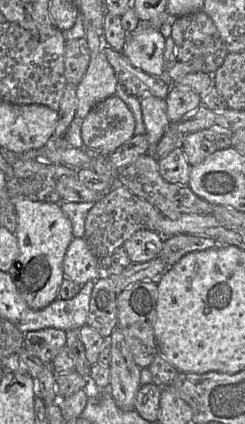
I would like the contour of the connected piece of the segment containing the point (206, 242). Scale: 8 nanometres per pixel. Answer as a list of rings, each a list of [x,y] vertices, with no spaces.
[[[178,234],[164,239],[161,257],[170,268],[188,253],[207,250],[215,247],[216,241],[213,238],[195,235]]]

